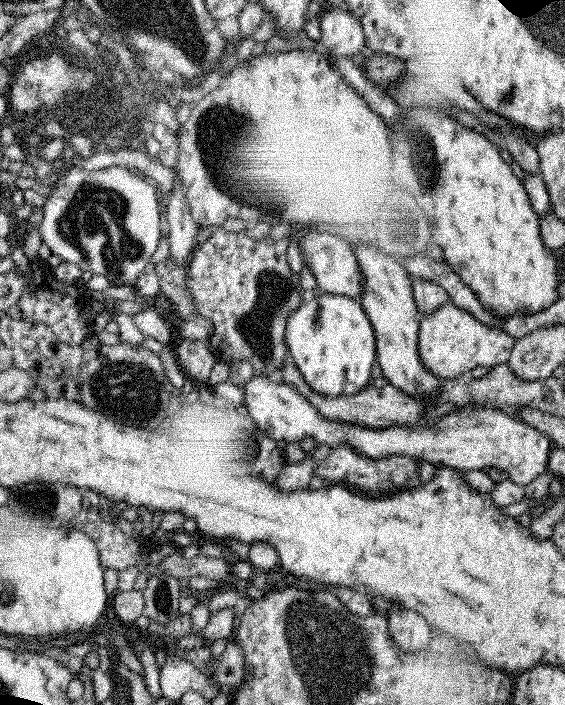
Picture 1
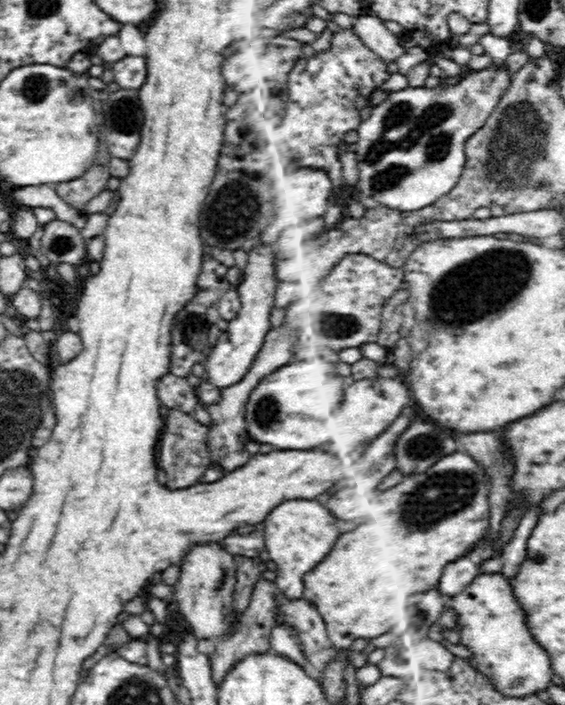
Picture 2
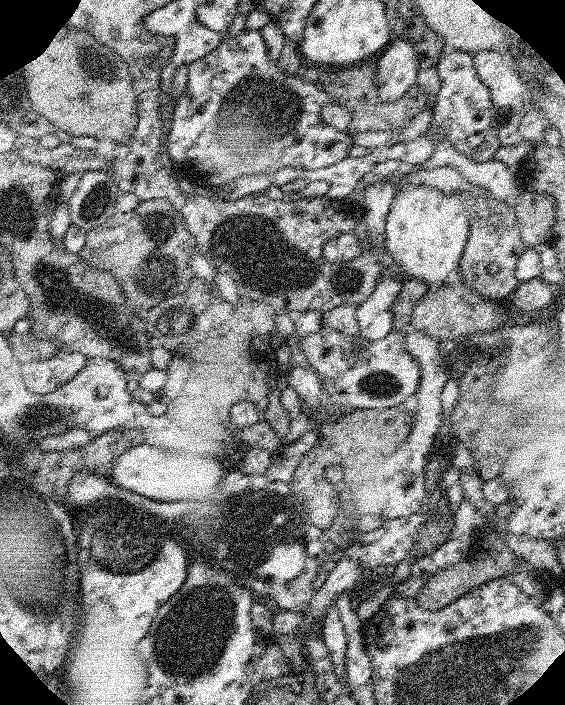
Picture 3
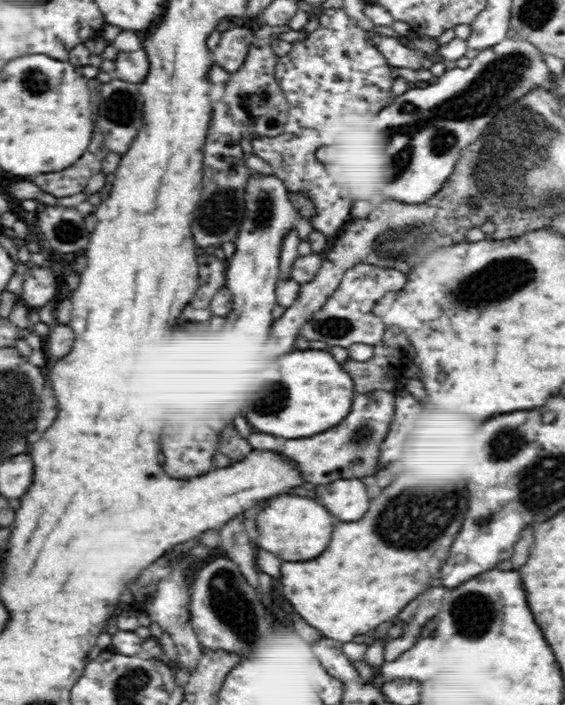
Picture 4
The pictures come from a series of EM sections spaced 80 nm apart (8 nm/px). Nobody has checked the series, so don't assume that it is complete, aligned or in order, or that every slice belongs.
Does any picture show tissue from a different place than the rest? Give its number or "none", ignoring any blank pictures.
3

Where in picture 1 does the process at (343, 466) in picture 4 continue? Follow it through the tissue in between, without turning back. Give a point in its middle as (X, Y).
(331, 257)

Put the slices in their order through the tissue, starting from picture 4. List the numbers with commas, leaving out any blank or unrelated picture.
4, 2, 1

